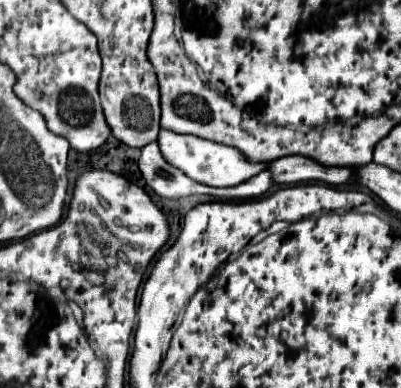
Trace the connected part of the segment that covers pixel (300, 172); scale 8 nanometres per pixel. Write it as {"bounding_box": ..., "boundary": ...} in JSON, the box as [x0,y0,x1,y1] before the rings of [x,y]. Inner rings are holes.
{"bounding_box":[268,156,352,184],"boundary":[[[286,156],[268,164],[274,184],[300,184],[300,182],[324,182],[324,184],[348,184],[352,178],[350,168],[328,168],[306,156]]]}

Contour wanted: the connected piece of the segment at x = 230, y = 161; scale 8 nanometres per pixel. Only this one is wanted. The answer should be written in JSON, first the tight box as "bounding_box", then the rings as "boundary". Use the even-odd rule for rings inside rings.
{"bounding_box":[158,130,266,186],"boundary":[[[160,130],[158,134],[158,146],[166,162],[182,170],[188,178],[202,182],[206,186],[236,186],[240,182],[246,182],[248,178],[256,176],[266,168],[266,164],[252,164],[248,162],[242,154],[238,154],[236,148],[224,146],[224,144],[214,144],[210,140],[202,140],[190,134],[178,134],[170,130]]]}

